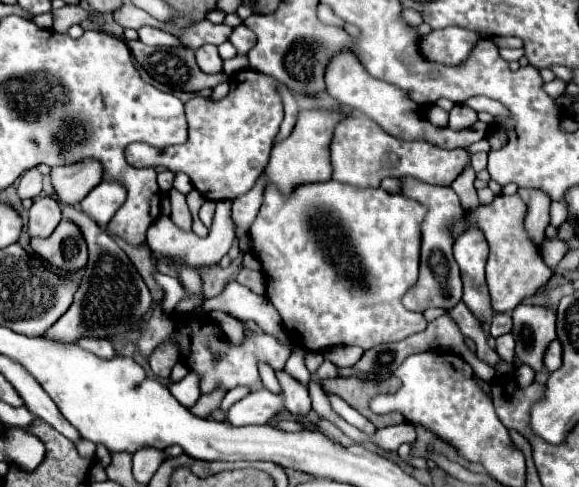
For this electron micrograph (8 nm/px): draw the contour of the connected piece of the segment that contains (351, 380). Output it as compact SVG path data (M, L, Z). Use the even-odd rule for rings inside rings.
M394 375L384 381L360 381L356 377L336 377L336 379L324 379L322 385L328 393L340 395L358 413L374 415L368 403L380 393L396 393L400 389L400 379Z

